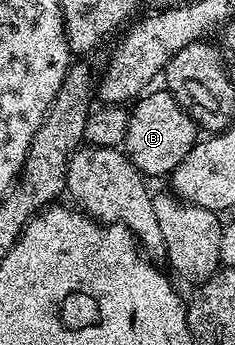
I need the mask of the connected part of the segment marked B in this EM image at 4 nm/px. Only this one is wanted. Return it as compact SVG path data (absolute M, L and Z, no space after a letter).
M150 91L132 105L123 145L129 161L146 178L168 177L175 170L175 166L179 166L179 162L187 158L187 154L199 139L197 123L185 113L183 106L179 106L179 102L170 92L160 91Z

